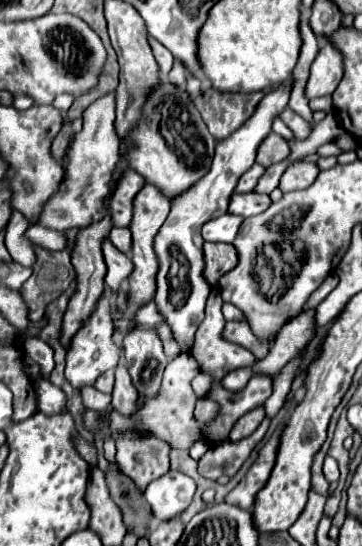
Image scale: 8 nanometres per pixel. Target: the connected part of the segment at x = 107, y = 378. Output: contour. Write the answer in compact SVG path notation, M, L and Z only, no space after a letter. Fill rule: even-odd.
M113 371L103 373L103 375L95 381L95 389L103 391L103 393L111 393L111 391L113 391Z

